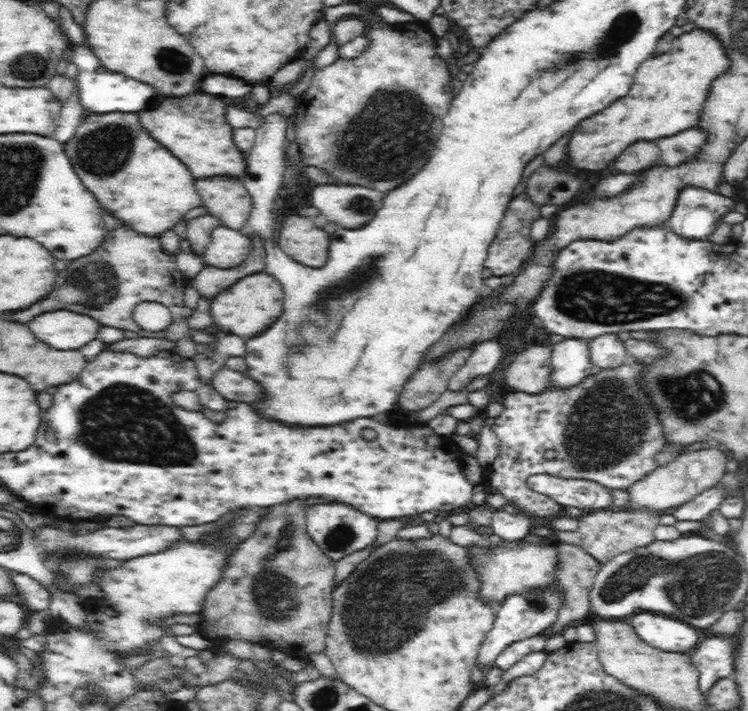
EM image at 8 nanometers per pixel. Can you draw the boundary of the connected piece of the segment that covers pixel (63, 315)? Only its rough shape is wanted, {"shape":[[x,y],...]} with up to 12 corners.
{"shape":[[72,312],[40,314],[32,334],[60,350],[96,338],[98,324]]}

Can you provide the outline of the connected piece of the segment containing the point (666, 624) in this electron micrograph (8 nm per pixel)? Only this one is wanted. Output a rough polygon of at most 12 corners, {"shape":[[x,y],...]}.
{"shape":[[640,614],[630,624],[660,651],[690,653],[696,628],[672,618]]}

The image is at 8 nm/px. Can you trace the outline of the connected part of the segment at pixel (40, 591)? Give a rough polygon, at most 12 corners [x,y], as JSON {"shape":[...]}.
{"shape":[[9,571],[29,612],[47,612],[49,590],[30,576]]}

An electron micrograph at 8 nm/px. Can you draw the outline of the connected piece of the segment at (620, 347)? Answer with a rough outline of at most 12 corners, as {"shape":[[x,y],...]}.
{"shape":[[617,334],[589,339],[594,372],[623,366],[627,354]]}

